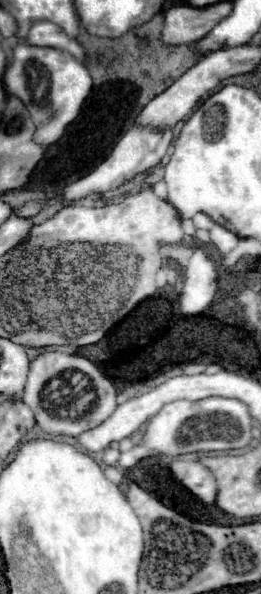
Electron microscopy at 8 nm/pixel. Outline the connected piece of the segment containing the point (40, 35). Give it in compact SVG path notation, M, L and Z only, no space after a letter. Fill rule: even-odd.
M38 20L32 24L30 32L28 32L28 44L34 46L50 46L50 48L62 48L68 50L72 56L76 56L78 60L84 60L84 48L78 44L78 40L68 38L60 26L48 22L48 20Z

